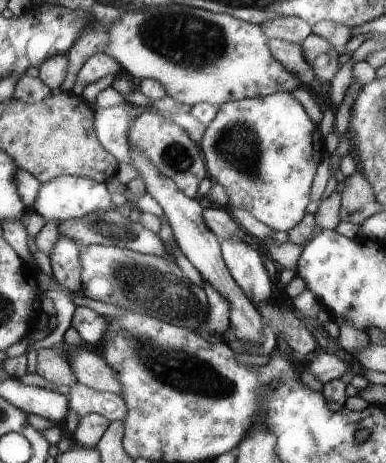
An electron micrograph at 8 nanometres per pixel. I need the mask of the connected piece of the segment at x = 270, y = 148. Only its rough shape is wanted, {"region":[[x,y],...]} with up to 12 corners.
{"region":[[290,92],[206,125],[210,180],[275,232],[306,216],[323,137]]}

